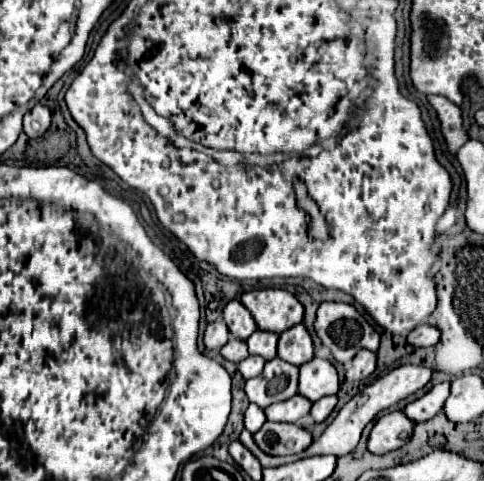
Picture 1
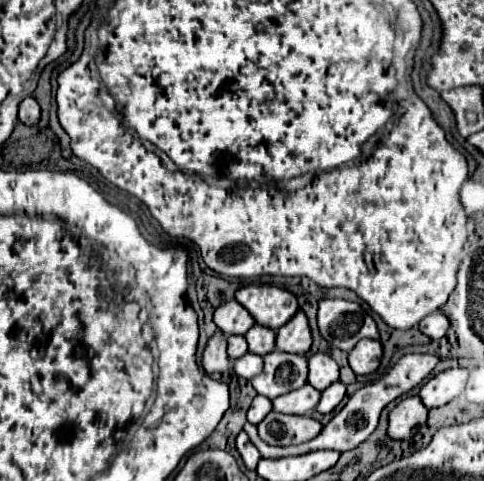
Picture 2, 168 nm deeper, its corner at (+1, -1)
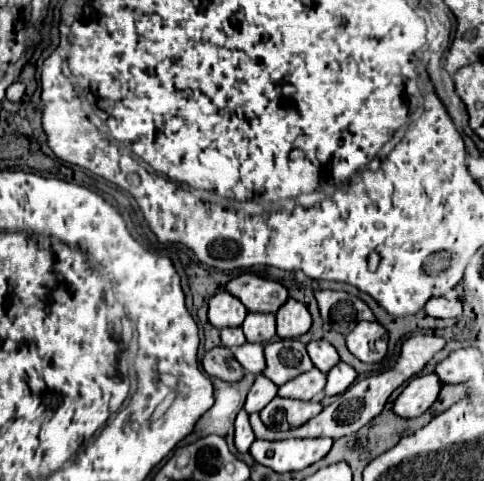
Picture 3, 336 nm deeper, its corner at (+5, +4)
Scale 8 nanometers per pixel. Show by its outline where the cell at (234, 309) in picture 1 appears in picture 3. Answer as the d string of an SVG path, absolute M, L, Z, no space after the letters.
M219 292L209 300L209 322L215 328L241 326L247 316L247 308L229 292Z

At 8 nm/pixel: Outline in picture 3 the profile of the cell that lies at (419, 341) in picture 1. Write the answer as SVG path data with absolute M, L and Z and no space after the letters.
M441 296L441 298L433 298L429 300L429 304L425 306L427 316L431 318L457 318L461 316L461 302L453 296Z

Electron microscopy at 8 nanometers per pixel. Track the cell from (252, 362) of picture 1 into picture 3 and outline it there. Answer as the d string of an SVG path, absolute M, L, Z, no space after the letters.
M245 342L243 346L239 346L237 350L233 350L235 360L243 366L245 372L251 374L261 374L265 368L265 358L263 358L263 344L249 344Z

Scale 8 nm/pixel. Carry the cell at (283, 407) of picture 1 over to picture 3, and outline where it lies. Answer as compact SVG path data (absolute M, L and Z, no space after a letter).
M317 368L297 376L295 380L289 380L287 384L279 386L281 398L293 398L293 400L318 401L325 397L325 374L321 374Z

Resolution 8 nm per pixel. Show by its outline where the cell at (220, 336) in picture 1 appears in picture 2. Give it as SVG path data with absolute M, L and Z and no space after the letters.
M219 331L209 339L209 343L207 343L205 351L203 351L201 365L203 365L203 369L205 369L207 375L231 371L231 359L227 355L227 343L221 337Z

